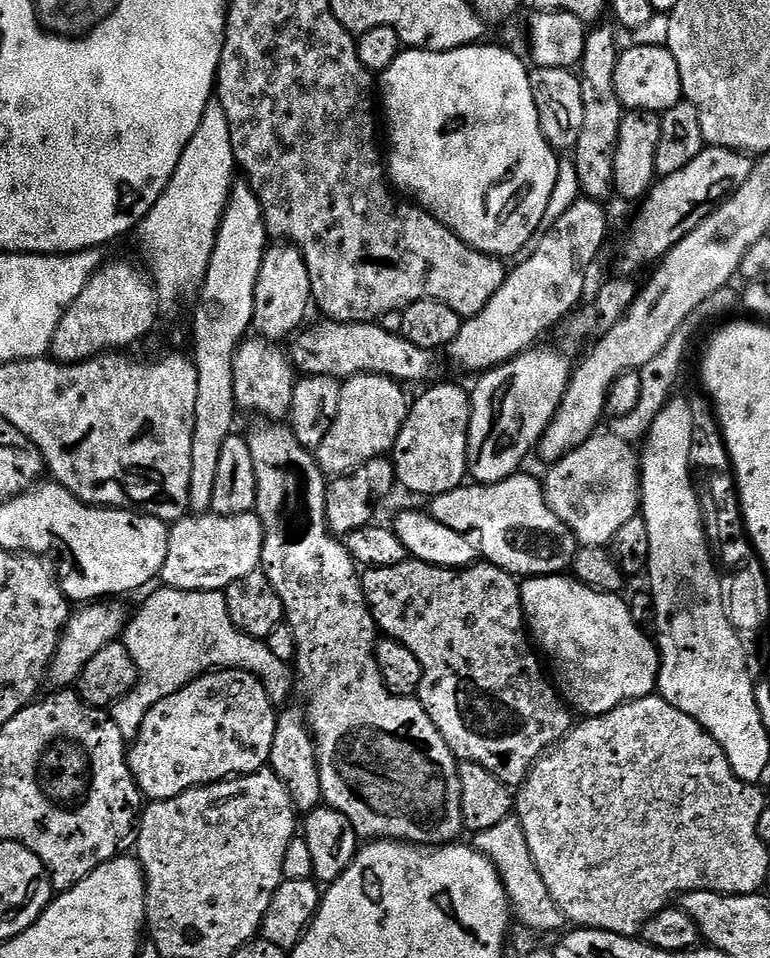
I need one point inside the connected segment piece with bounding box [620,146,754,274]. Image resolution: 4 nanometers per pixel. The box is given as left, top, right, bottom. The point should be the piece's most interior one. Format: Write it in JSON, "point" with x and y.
{"point":[676,203]}

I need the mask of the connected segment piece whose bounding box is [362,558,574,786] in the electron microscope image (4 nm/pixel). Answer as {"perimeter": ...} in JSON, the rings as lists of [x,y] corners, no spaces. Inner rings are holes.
{"perimeter":[[[411,558],[402,561],[398,566],[369,568],[363,573],[362,579],[366,602],[370,606],[372,617],[376,619],[377,629],[385,637],[402,642],[410,650],[414,650],[418,662],[422,662],[424,673],[422,674],[422,686],[418,693],[419,702],[426,710],[426,714],[430,714],[434,726],[438,726],[446,746],[450,746],[457,761],[486,766],[486,770],[490,770],[490,774],[497,776],[506,785],[523,785],[535,768],[537,760],[555,748],[572,731],[574,719],[572,720],[573,713],[570,711],[569,705],[562,699],[561,693],[554,687],[553,681],[551,679],[548,681],[544,677],[544,668],[540,665],[541,657],[526,631],[522,598],[520,597],[521,581],[517,577],[511,576],[506,570],[487,562],[475,562],[468,568],[439,568]]]}

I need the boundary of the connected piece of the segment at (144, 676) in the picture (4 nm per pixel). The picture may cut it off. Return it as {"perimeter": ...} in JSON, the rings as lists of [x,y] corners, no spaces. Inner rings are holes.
{"perimeter":[[[157,588],[157,592],[147,593],[144,605],[137,610],[136,616],[134,612],[122,633],[122,642],[126,650],[130,650],[140,675],[131,692],[110,709],[114,726],[122,730],[125,741],[136,739],[146,714],[150,714],[150,706],[158,706],[162,698],[170,698],[170,694],[182,690],[191,680],[213,670],[236,668],[249,672],[262,682],[273,707],[282,708],[289,703],[288,698],[295,691],[291,665],[275,657],[267,641],[254,639],[230,622],[230,610],[226,610],[223,592]]]}

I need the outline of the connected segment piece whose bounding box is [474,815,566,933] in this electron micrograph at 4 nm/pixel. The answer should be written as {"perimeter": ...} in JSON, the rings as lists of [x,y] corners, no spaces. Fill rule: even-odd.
{"perimeter":[[[510,815],[498,826],[490,826],[490,830],[475,833],[474,847],[498,870],[500,881],[512,904],[515,919],[520,920],[528,928],[536,932],[556,932],[560,927],[565,927],[566,921],[562,910],[550,898],[550,890],[546,890],[546,882],[542,882],[542,874],[538,874],[536,863],[532,860],[530,846],[526,846],[526,834],[522,830],[519,820],[515,815]]]}

